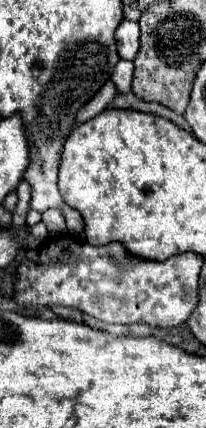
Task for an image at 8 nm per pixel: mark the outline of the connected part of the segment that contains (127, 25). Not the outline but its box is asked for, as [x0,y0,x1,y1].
[116,20,138,62]

